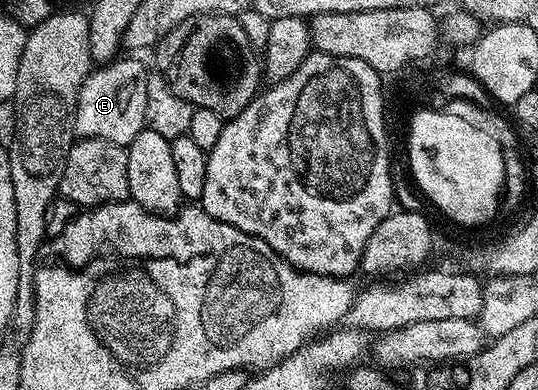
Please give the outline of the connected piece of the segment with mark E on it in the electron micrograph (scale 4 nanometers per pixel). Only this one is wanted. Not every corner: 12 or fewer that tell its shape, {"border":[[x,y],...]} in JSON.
{"border":[[115,59],[86,77],[74,130],[129,146],[147,127],[146,68]]}

